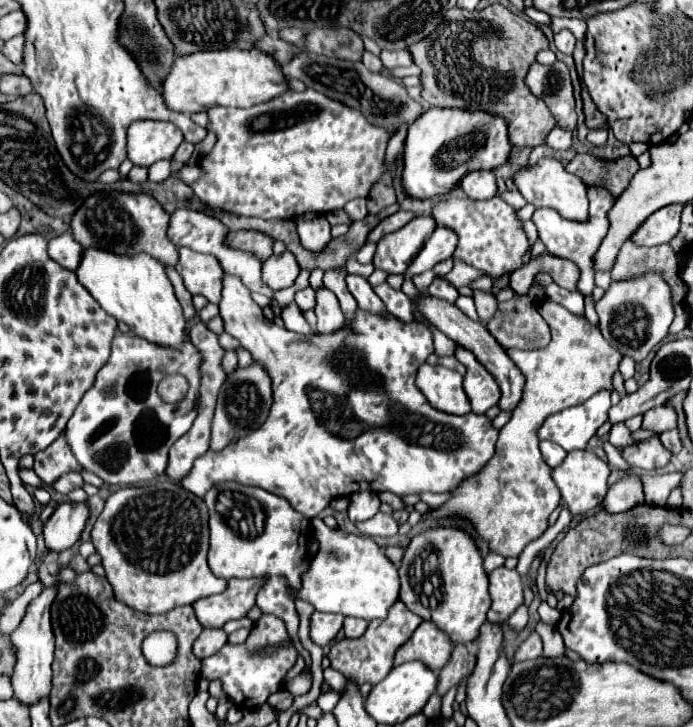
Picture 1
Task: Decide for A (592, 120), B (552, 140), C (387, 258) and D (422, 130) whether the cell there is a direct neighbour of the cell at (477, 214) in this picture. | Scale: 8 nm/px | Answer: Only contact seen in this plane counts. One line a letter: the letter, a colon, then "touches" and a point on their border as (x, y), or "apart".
A: apart
B: apart
C: touches (434, 220)
D: touches (444, 194)

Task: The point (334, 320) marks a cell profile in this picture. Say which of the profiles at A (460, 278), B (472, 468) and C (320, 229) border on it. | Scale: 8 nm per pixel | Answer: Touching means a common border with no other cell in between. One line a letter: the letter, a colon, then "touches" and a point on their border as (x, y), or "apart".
A: apart
B: touches (331, 331)
C: apart

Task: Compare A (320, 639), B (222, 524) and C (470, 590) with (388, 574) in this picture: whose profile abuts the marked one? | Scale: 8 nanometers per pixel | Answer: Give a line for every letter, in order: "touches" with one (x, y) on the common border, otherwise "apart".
A: touches (329, 612)
B: touches (300, 580)
C: touches (399, 582)

